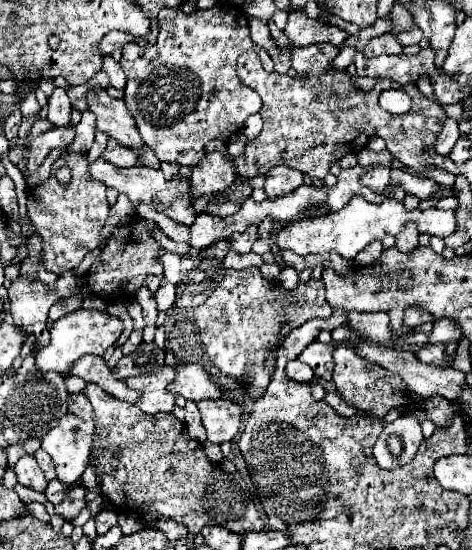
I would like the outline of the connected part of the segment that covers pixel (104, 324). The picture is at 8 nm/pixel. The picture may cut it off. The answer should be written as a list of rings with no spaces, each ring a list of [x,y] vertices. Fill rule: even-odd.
[[[77,309],[61,319],[57,319],[51,327],[51,341],[49,345],[41,347],[37,345],[35,351],[35,359],[37,359],[37,371],[39,373],[49,373],[49,371],[57,371],[61,375],[67,375],[71,371],[71,365],[75,365],[83,355],[93,353],[93,355],[103,355],[107,347],[115,345],[115,341],[119,339],[123,331],[123,325],[117,317],[109,315],[109,313],[101,313],[101,311],[85,311],[85,309]]]

